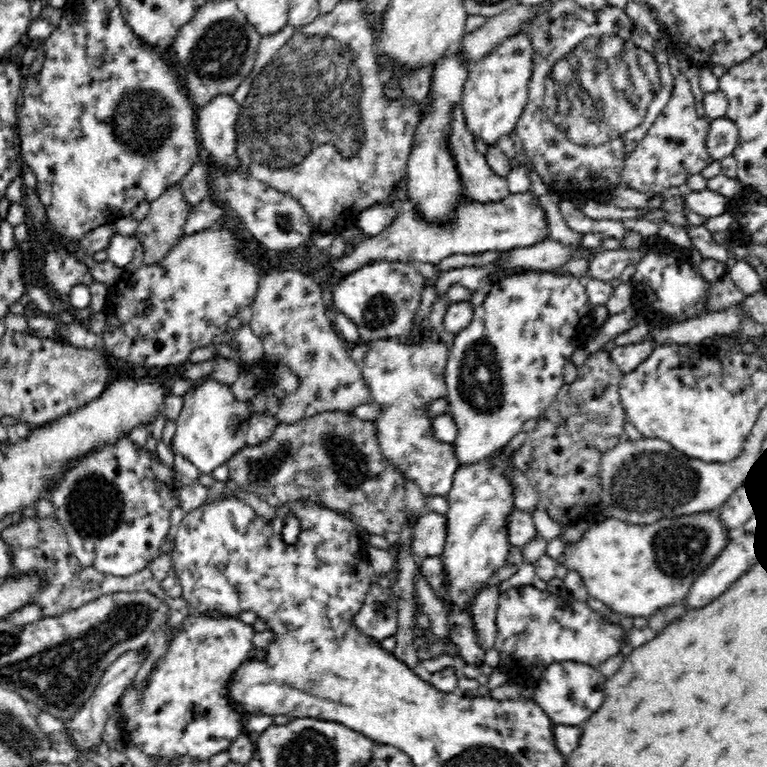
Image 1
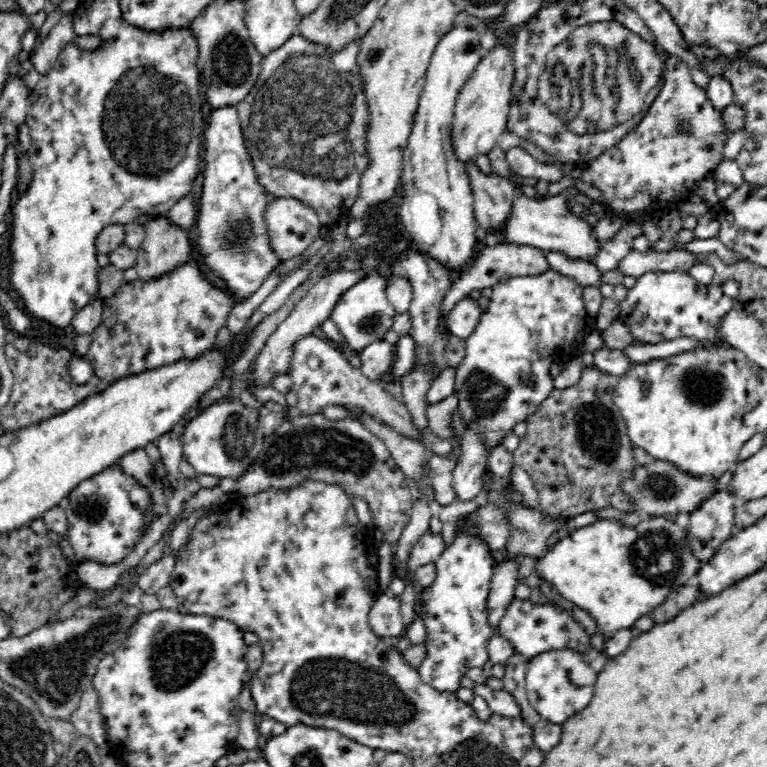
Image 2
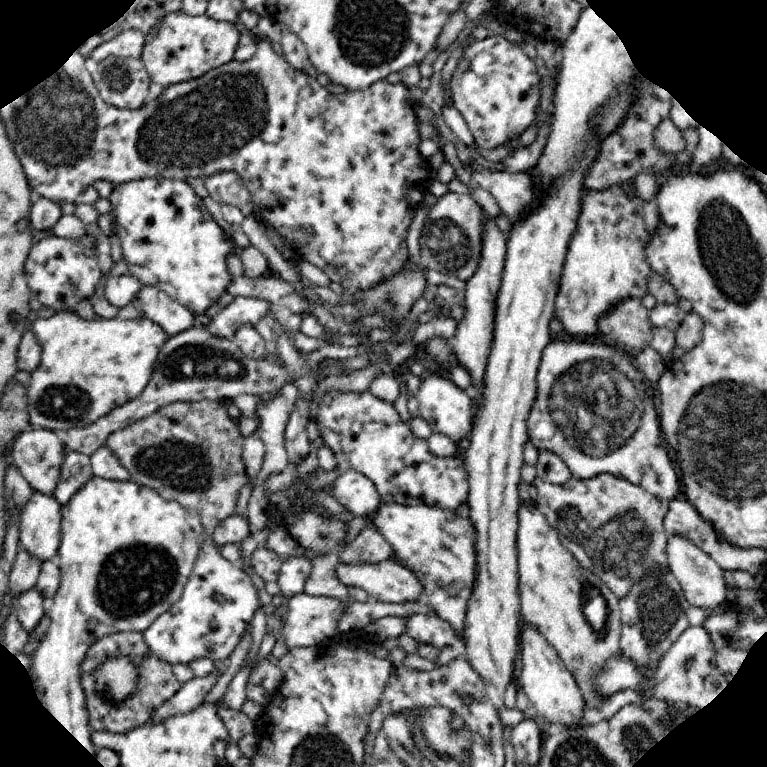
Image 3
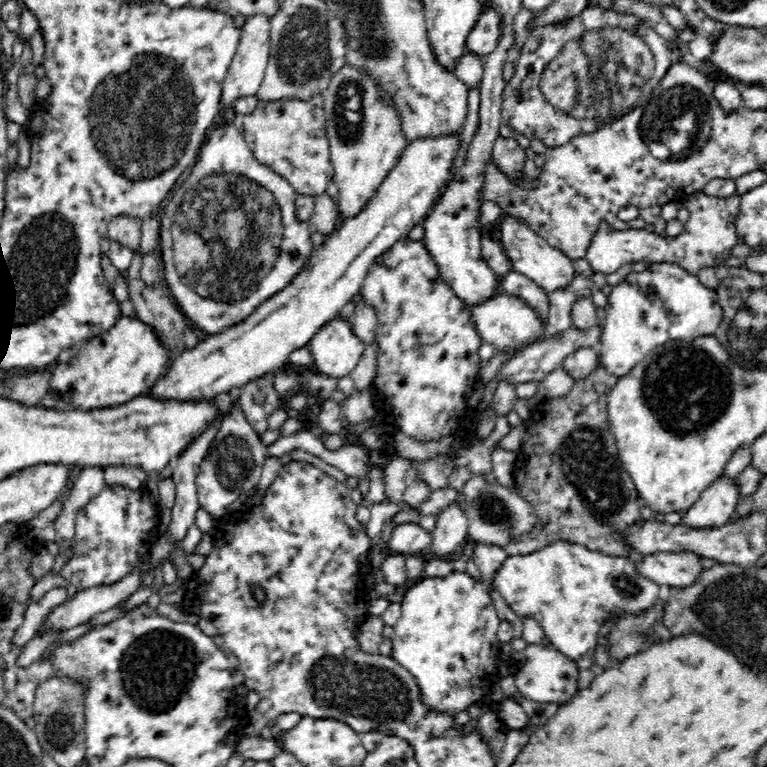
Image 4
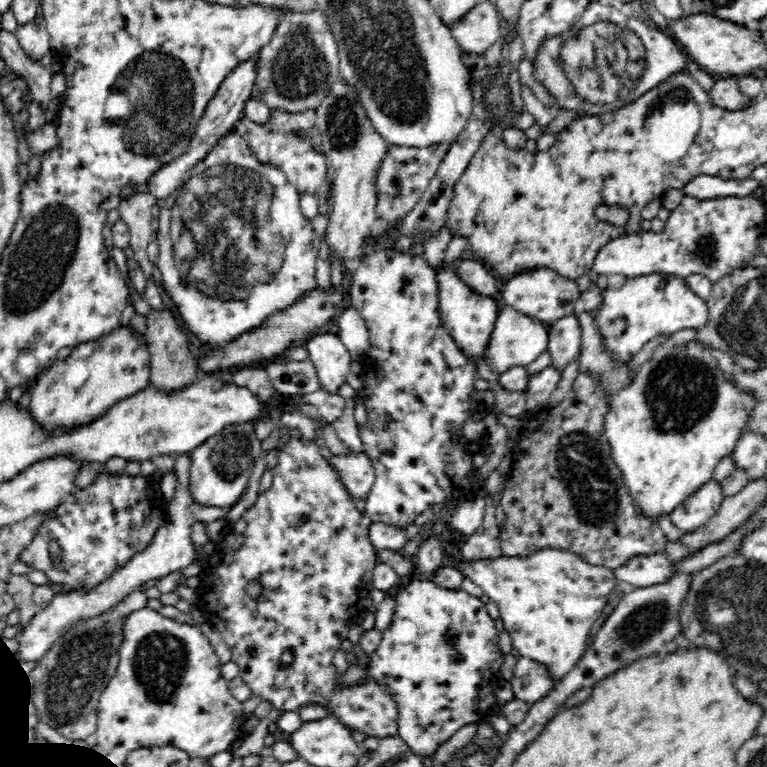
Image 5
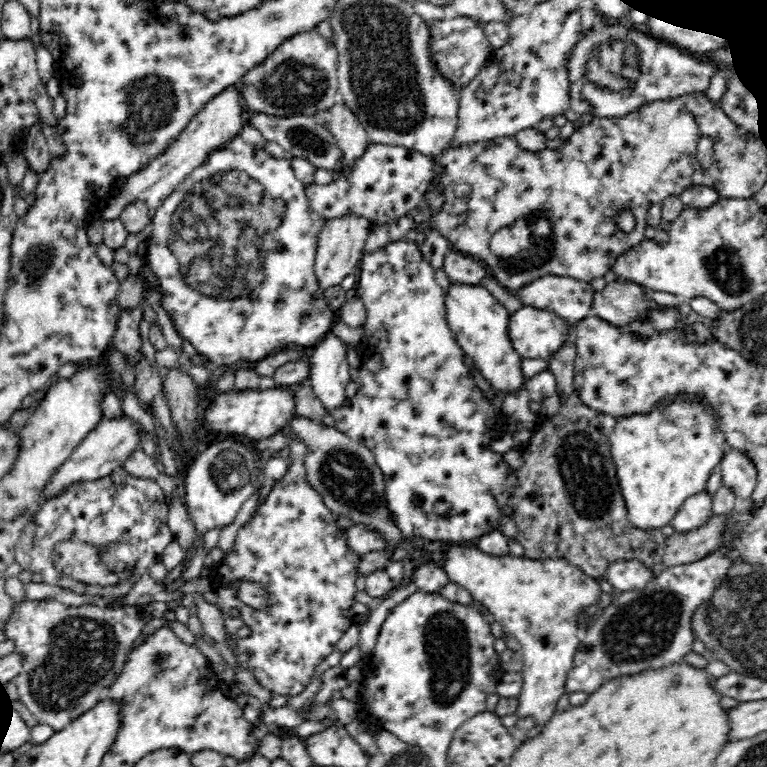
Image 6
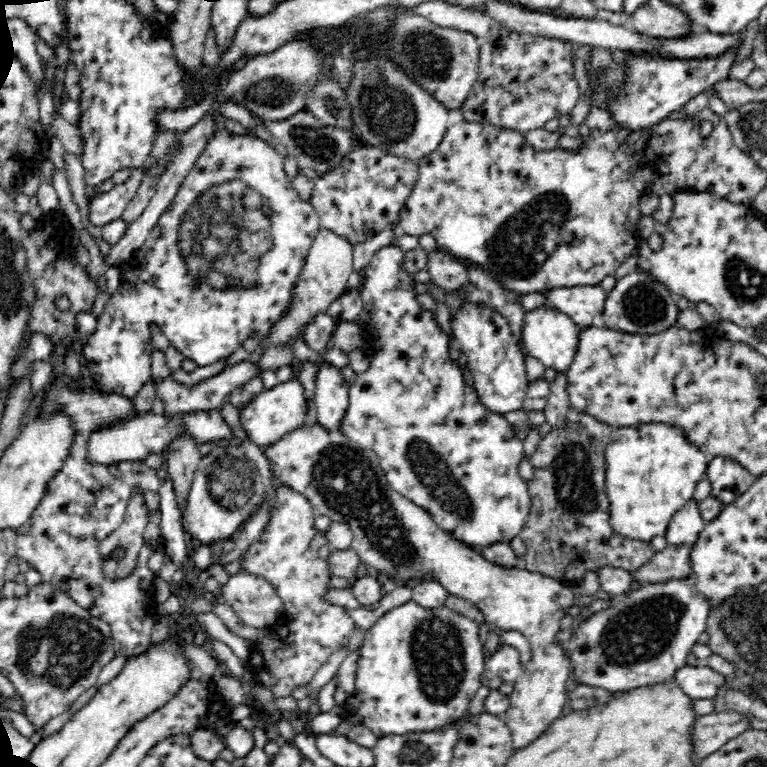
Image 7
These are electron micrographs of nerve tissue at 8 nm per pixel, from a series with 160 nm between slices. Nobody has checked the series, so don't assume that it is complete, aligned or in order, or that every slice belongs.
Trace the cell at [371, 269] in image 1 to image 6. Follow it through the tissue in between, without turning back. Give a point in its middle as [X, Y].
[329, 374]

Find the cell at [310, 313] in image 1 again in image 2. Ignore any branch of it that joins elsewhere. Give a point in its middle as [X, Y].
[335, 383]

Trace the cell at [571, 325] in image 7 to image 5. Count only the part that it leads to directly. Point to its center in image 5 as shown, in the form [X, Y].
[516, 341]

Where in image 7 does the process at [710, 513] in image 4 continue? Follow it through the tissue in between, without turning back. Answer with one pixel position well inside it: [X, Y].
[684, 528]

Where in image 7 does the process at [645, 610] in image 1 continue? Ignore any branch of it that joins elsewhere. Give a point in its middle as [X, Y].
[399, 539]

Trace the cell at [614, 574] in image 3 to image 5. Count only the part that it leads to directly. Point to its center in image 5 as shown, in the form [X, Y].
[275, 143]

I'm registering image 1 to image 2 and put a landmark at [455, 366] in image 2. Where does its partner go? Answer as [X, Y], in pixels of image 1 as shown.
[454, 366]

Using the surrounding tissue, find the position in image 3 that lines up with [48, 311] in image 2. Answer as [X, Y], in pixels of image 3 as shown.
[693, 220]

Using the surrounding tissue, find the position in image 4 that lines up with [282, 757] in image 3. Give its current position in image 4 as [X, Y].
[699, 157]

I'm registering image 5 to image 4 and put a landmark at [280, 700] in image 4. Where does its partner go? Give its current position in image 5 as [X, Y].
[275, 701]

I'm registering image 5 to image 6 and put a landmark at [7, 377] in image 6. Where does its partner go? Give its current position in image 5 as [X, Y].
[5, 368]

